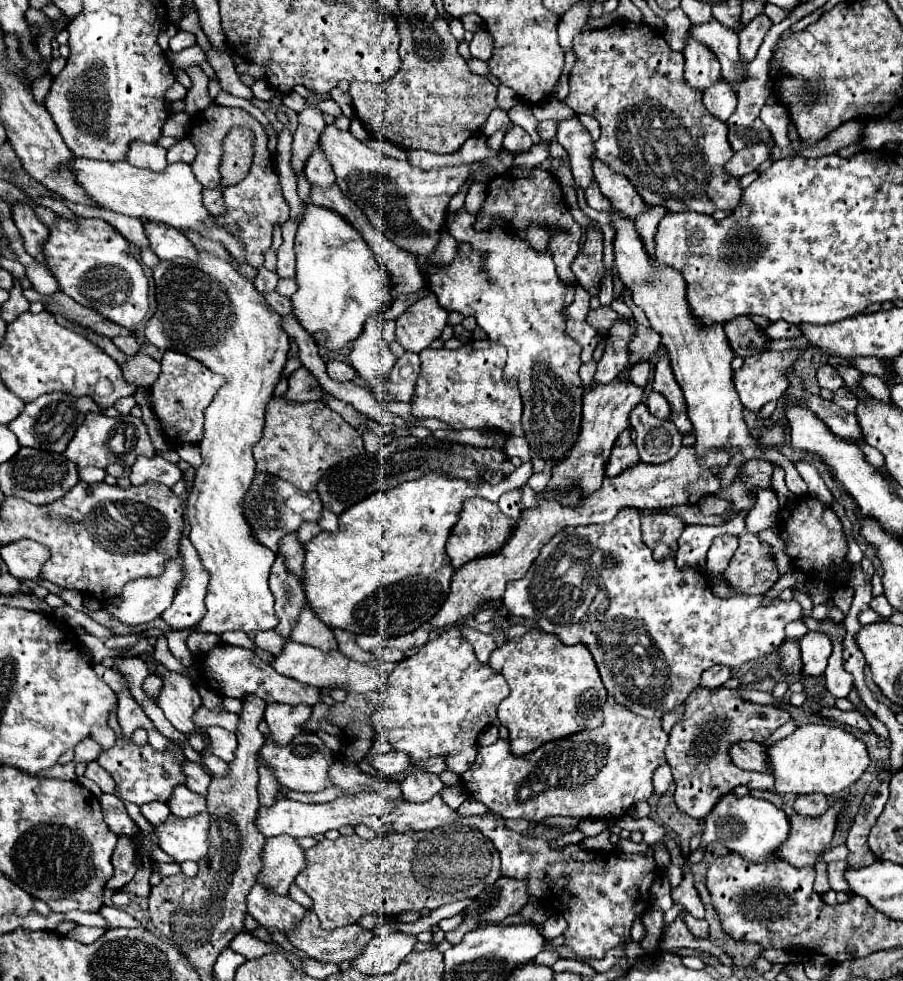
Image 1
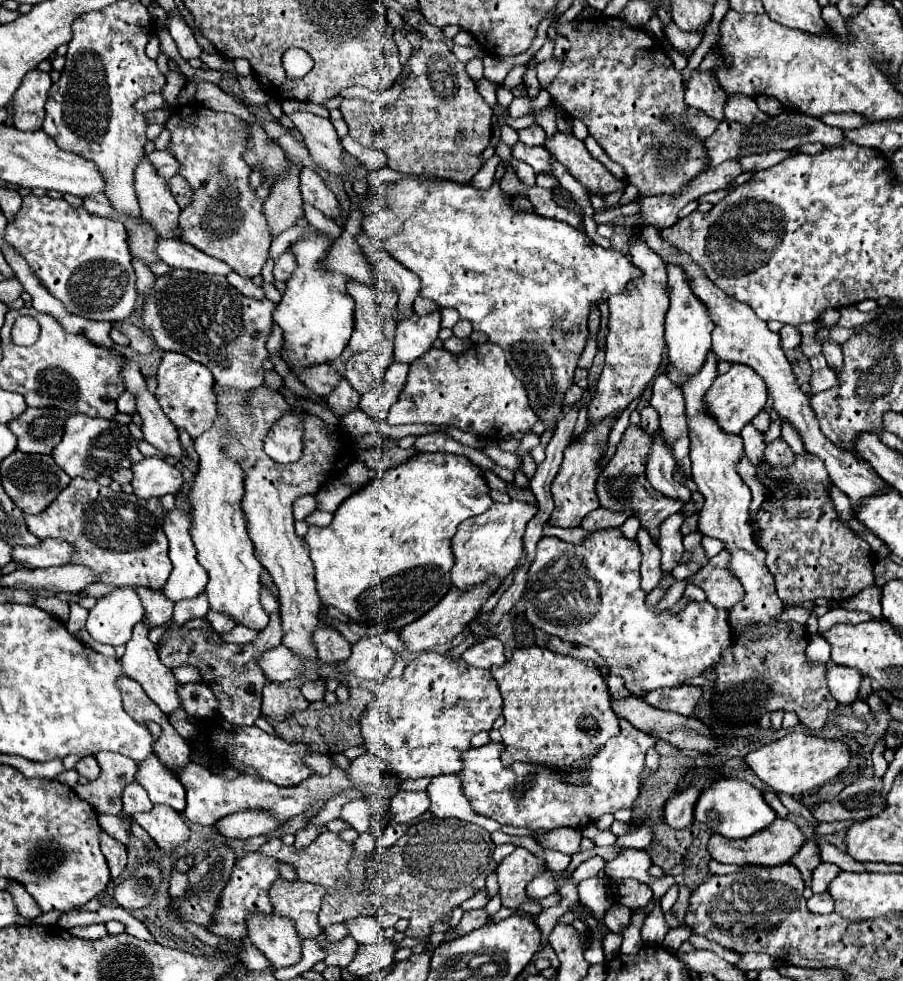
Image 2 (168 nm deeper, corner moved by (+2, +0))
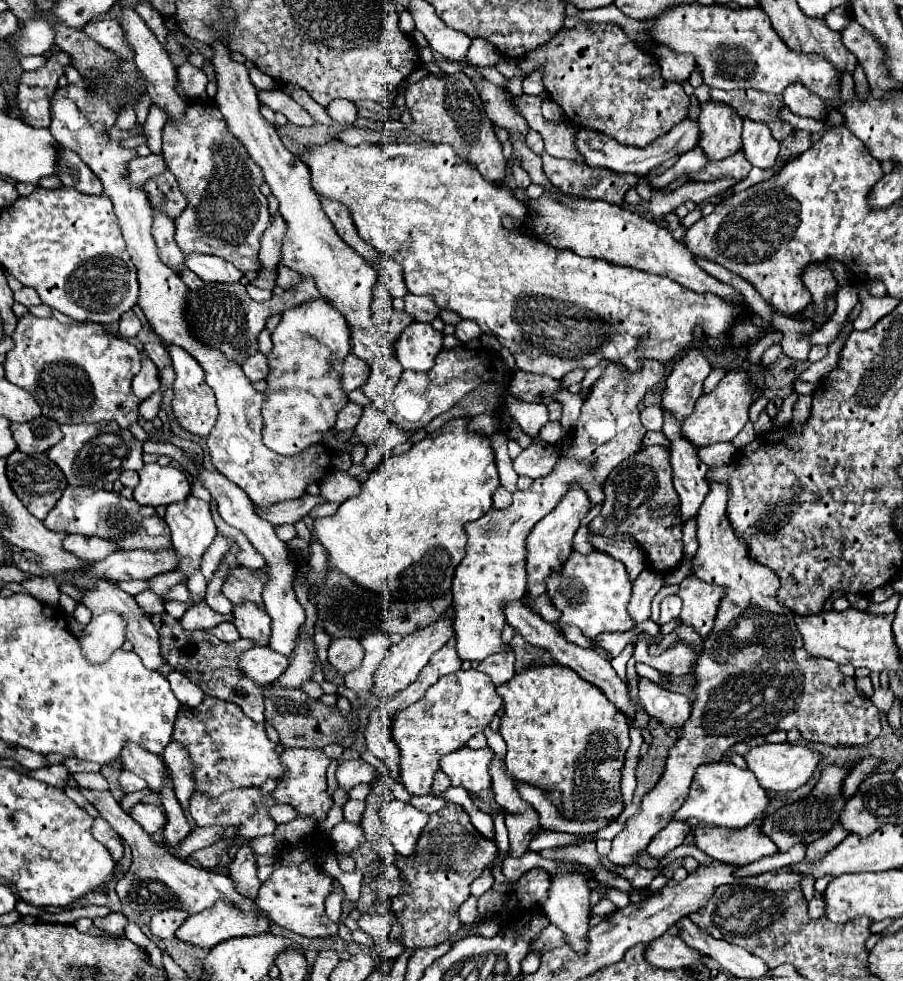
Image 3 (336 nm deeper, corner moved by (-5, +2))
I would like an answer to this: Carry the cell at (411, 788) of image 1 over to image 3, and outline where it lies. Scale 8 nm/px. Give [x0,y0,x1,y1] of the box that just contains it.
[379,799,429,857]

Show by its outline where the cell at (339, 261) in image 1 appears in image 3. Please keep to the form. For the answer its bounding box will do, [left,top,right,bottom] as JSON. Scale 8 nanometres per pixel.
[261,299,351,455]

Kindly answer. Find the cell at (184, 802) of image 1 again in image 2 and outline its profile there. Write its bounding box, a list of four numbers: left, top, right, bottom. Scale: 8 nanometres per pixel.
[136,753,186,813]

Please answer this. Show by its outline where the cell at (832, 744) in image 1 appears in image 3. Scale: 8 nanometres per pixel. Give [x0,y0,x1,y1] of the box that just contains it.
[743,743,821,791]

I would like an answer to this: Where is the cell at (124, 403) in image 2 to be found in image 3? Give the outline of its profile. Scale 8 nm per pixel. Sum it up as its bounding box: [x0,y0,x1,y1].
[133,351,159,401]

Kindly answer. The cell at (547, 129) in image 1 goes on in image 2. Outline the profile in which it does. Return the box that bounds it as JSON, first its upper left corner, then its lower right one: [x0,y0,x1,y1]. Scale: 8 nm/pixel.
[518,125,546,145]

